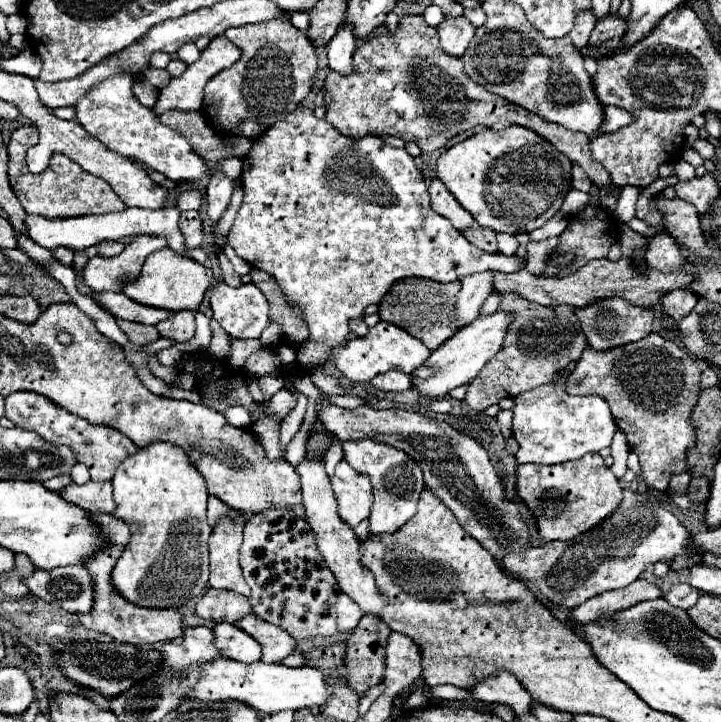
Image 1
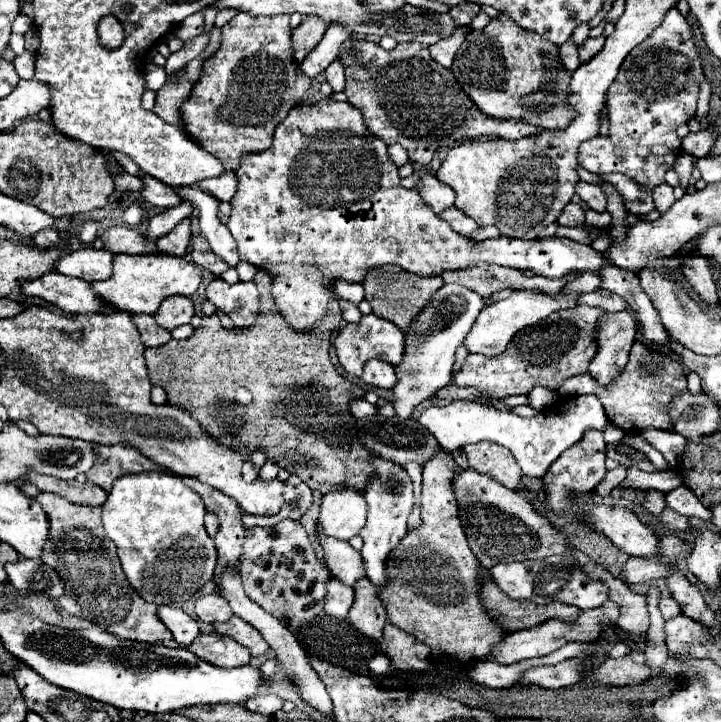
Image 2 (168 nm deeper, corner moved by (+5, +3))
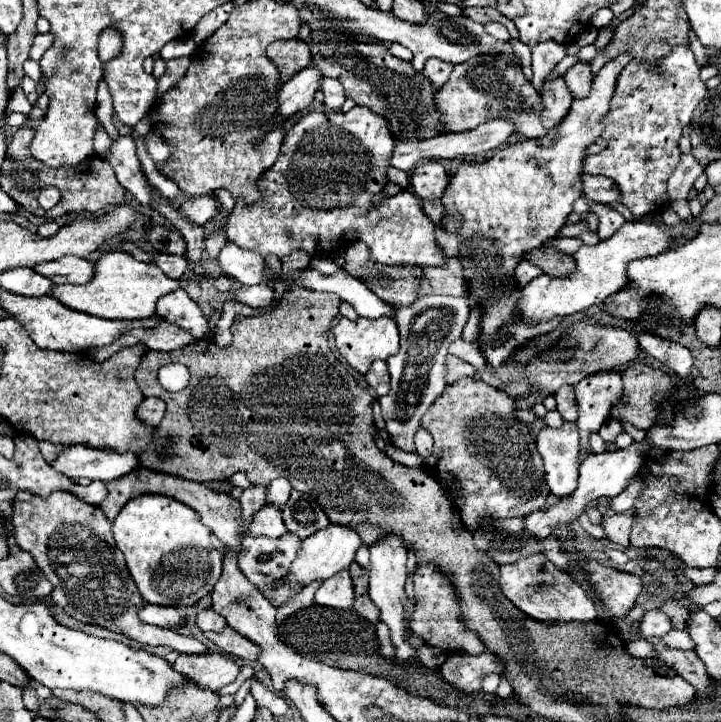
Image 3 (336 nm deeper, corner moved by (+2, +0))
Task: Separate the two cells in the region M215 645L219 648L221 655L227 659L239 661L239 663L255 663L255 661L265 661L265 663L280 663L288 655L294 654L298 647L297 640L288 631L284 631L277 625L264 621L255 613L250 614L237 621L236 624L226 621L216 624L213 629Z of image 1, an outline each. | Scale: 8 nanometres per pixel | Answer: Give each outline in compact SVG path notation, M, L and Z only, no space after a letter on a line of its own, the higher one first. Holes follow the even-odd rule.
M255 613L250 614L236 622L247 635L252 635L262 647L261 660L265 663L280 663L288 655L294 654L298 647L297 640L288 631L277 625L264 621Z
M226 621L216 624L213 629L215 645L219 648L221 655L227 659L239 661L239 663L255 663L260 661L262 647L252 635L234 623Z

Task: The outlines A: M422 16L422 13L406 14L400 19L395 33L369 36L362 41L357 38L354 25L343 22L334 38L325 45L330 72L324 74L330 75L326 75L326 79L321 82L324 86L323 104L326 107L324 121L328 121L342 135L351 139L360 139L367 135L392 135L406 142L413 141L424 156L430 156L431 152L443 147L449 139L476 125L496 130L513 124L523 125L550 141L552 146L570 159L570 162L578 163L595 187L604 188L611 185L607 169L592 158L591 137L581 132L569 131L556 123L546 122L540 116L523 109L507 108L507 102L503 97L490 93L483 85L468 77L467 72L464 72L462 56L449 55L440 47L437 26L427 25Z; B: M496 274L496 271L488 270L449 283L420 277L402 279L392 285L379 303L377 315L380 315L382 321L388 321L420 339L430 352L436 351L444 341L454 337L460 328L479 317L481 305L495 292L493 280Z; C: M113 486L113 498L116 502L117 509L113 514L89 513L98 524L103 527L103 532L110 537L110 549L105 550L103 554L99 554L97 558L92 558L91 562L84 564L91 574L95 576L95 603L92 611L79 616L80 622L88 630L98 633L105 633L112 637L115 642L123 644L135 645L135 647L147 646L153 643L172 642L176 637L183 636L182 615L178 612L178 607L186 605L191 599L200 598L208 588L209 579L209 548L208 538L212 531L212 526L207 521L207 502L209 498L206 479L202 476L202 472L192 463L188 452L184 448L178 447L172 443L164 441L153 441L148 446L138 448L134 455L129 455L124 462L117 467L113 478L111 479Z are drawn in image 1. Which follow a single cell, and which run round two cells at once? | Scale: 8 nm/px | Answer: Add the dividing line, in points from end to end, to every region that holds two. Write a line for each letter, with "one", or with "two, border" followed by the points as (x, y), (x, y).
A: two, border (360, 41), (351, 56), (350, 72), (348, 74), (330, 72)
B: two, border (461, 280), (461, 287), (453, 301), (455, 314), (452, 317), (452, 321), (459, 328)
C: two, border (113, 514), (127, 524), (131, 535), (111, 568), (112, 589), (137, 605), (177, 609)

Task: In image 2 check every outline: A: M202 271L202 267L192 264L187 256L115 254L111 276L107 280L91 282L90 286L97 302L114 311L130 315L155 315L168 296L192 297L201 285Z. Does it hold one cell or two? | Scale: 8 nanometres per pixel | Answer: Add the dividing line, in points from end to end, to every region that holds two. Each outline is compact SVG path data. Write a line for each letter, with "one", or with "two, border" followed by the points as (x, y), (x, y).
A: one

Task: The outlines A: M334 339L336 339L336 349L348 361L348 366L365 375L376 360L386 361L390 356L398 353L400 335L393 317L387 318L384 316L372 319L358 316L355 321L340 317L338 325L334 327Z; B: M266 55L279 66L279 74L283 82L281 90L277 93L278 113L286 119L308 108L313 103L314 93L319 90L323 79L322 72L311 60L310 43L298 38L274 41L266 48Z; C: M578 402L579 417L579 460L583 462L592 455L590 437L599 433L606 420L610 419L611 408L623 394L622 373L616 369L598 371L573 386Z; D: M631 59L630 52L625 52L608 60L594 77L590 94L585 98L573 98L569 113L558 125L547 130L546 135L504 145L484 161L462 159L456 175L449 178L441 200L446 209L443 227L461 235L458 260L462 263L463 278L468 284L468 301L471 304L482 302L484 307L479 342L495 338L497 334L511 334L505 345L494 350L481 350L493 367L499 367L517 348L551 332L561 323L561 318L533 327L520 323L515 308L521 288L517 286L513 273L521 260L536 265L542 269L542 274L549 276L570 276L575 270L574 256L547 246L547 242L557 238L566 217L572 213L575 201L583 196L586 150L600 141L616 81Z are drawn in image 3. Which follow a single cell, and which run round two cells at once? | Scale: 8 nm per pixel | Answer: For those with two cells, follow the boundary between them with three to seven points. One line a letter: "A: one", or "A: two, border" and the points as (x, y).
A: one
B: two, border (312, 62), (297, 72), (283, 82)
C: one
D: two, border (546, 244), (541, 244), (529, 250), (521, 259)

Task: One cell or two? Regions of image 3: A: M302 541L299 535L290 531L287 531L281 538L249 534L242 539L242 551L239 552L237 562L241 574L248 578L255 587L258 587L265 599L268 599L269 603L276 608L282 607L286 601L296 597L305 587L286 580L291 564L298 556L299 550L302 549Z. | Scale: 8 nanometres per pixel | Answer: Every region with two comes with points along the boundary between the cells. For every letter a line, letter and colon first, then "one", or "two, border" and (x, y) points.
A: one

